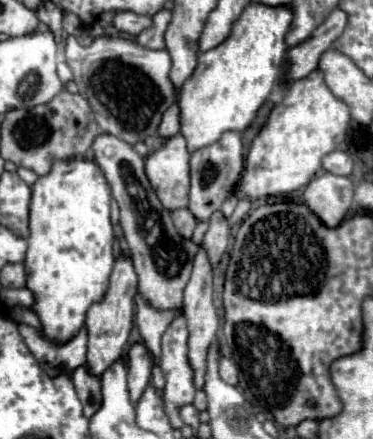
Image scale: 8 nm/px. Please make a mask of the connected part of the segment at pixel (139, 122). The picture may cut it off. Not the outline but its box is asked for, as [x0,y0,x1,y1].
[66,35,176,145]

